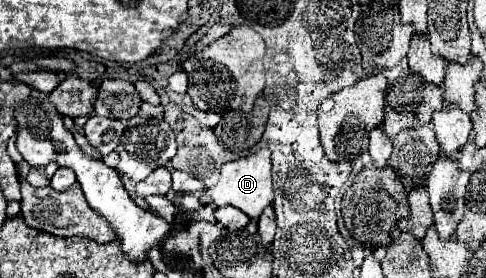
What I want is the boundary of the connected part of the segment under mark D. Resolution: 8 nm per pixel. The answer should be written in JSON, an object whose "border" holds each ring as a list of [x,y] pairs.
{"border":[[[260,149],[254,155],[224,163],[220,169],[220,179],[214,185],[214,189],[210,191],[212,201],[218,207],[224,205],[232,205],[238,207],[240,211],[244,211],[252,221],[256,221],[260,217],[260,213],[264,211],[266,205],[272,203],[274,199],[274,189],[272,189],[272,161],[270,161],[270,151],[268,149]]]}

